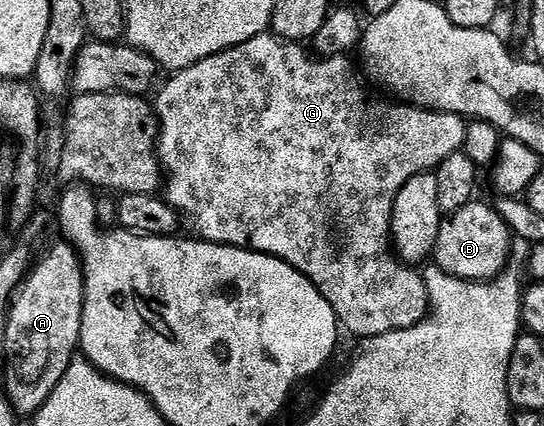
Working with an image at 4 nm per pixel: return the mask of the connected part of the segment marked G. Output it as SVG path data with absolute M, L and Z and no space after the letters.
M267 32L216 56L208 56L208 60L200 60L200 64L192 64L192 68L171 73L167 77L170 79L161 83L162 91L160 86L157 91L158 102L156 101L156 145L164 175L165 201L169 202L187 223L190 221L191 228L195 230L193 233L201 241L216 242L219 246L235 246L241 250L254 250L257 254L271 254L272 257L284 260L292 268L299 270L316 287L320 296L324 296L324 300L332 304L332 312L336 312L341 329L345 333L347 330L348 333L355 334L358 340L407 330L428 317L430 293L425 277L392 253L390 225L397 193L404 188L408 180L412 180L418 174L437 171L438 165L448 160L448 156L461 151L468 125L467 119L461 114L449 114L443 110L424 110L421 106L399 104L394 100L377 102L376 99L370 98L369 92L362 87L363 79L356 66L354 71L349 57L320 58L311 56L308 50L306 55L305 49L307 50L305 45L287 42L285 38Z

